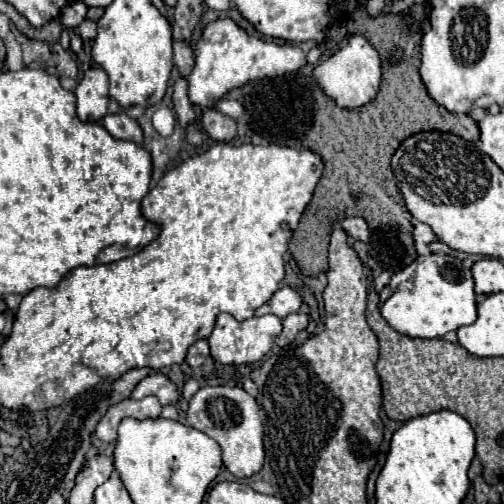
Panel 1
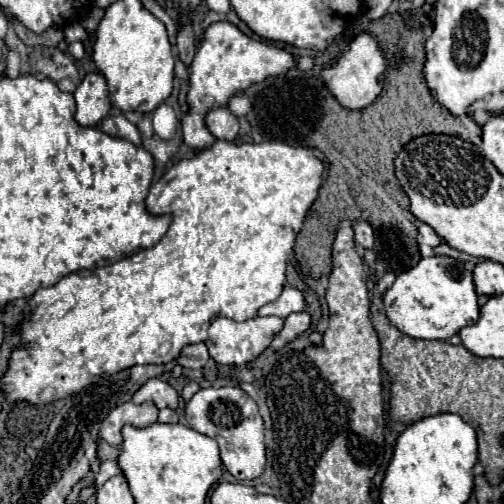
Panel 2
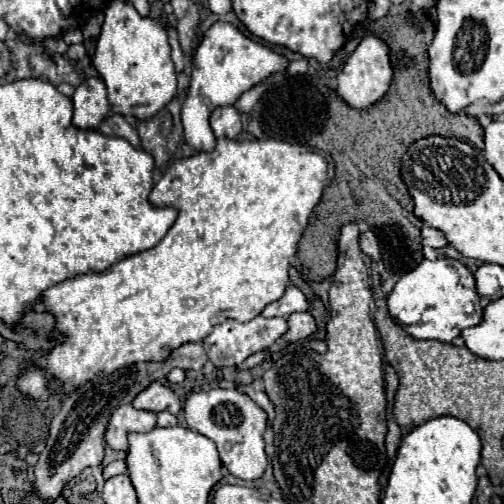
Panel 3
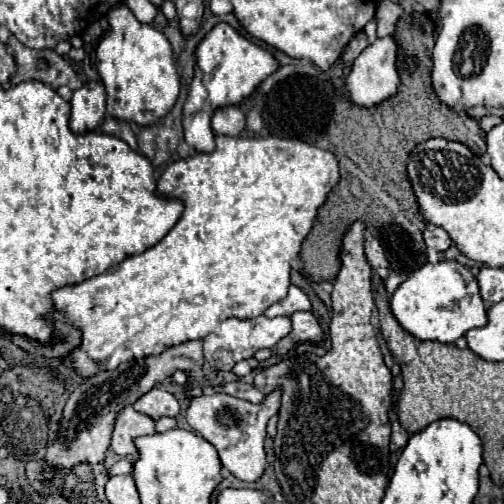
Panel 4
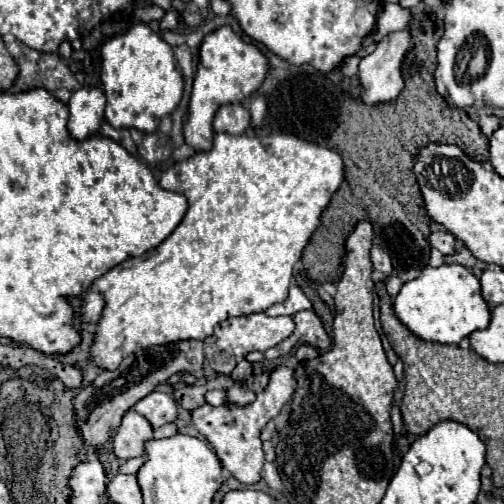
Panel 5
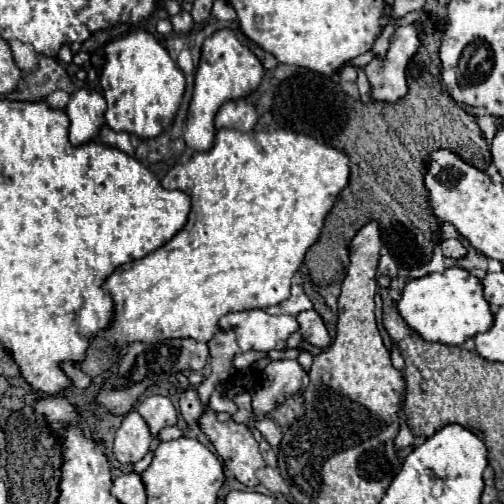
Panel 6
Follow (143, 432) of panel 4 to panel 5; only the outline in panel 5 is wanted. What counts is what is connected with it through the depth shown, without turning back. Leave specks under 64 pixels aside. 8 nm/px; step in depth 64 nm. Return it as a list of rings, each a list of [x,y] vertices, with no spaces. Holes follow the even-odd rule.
[[[132,408],[124,414],[122,424],[116,430],[114,454],[122,462],[130,460],[130,458],[140,458],[140,456],[144,456],[144,444],[148,440],[152,440],[150,422]]]

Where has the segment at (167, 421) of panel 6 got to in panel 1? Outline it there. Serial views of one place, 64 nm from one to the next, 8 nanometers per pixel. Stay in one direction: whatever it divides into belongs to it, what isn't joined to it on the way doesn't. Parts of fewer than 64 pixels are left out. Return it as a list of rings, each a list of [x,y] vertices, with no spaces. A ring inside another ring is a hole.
[[[152,372],[152,376],[146,376],[132,392],[132,398],[134,400],[140,400],[140,398],[146,398],[146,396],[156,396],[160,400],[162,406],[168,406],[168,404],[176,404],[178,402],[178,390],[176,386],[162,374],[158,372]]]

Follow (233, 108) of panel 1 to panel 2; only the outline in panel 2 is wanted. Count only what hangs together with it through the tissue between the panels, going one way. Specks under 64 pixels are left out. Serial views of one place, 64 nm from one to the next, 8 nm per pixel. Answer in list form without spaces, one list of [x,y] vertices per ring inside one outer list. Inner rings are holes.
[[[236,95],[227,104],[228,109],[237,117],[245,116],[252,109],[251,100],[243,95]]]

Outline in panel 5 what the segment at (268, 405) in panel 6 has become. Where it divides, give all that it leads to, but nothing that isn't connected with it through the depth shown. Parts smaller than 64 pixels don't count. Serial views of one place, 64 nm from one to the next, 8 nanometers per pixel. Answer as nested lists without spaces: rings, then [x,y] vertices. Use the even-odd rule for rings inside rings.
[[[276,366],[270,370],[270,382],[266,390],[256,394],[256,400],[248,404],[246,408],[240,408],[236,404],[226,404],[226,406],[210,406],[204,404],[192,412],[192,424],[194,428],[212,444],[214,452],[218,454],[222,466],[232,472],[236,480],[242,484],[256,484],[260,480],[260,470],[264,466],[264,452],[262,452],[262,442],[260,442],[260,430],[278,416],[278,412],[292,400],[292,392],[296,392],[296,376],[292,366]]]

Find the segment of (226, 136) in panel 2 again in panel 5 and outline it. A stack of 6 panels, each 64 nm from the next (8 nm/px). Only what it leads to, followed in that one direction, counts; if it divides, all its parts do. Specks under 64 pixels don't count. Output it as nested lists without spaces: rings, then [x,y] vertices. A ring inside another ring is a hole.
[[[224,104],[214,116],[214,130],[228,134],[244,134],[250,126],[250,112],[240,104]]]

